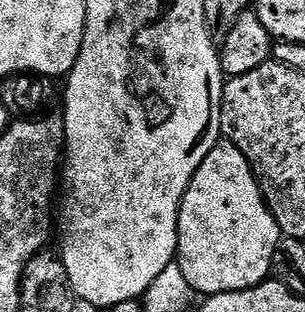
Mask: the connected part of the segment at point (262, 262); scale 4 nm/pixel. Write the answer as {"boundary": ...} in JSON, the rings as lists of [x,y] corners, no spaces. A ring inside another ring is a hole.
{"boundary":[[[220,140],[201,160],[179,205],[177,265],[196,295],[237,293],[268,281],[281,235],[267,207],[249,160],[236,146]]]}

